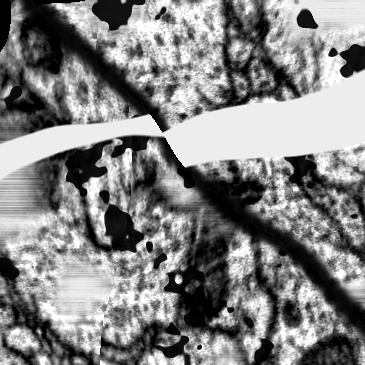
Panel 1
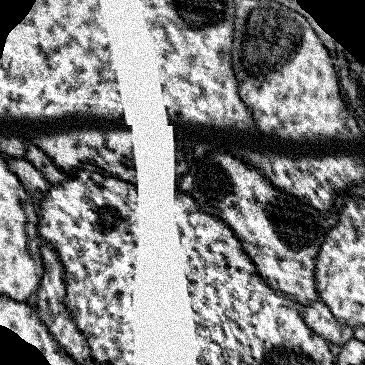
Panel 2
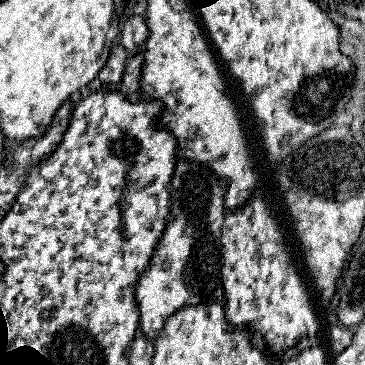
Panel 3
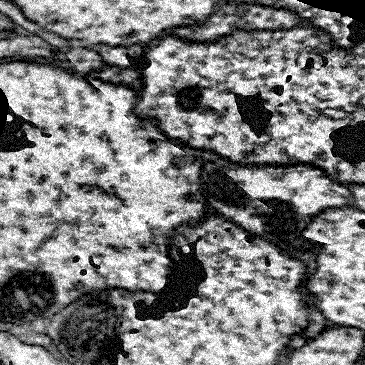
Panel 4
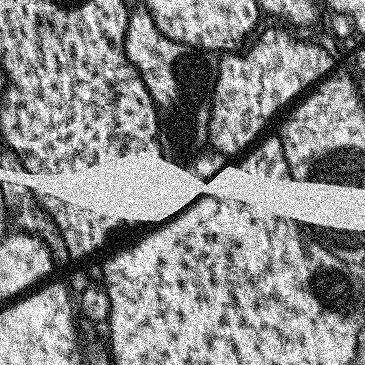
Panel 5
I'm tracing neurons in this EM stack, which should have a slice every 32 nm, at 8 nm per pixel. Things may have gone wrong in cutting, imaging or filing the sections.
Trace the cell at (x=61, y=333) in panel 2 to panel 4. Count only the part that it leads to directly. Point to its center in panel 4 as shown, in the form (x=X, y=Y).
(x=236, y=16)

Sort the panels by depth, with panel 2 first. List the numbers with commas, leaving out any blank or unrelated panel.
2, 4, 3, 5, 1

